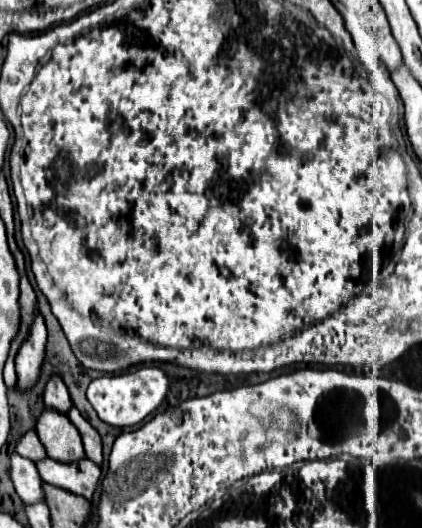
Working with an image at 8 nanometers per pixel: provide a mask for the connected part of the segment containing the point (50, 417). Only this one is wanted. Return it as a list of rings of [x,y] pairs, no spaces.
[[[46,407],[36,421],[36,433],[42,445],[46,447],[48,457],[64,463],[78,461],[84,457],[78,429],[64,413]]]

